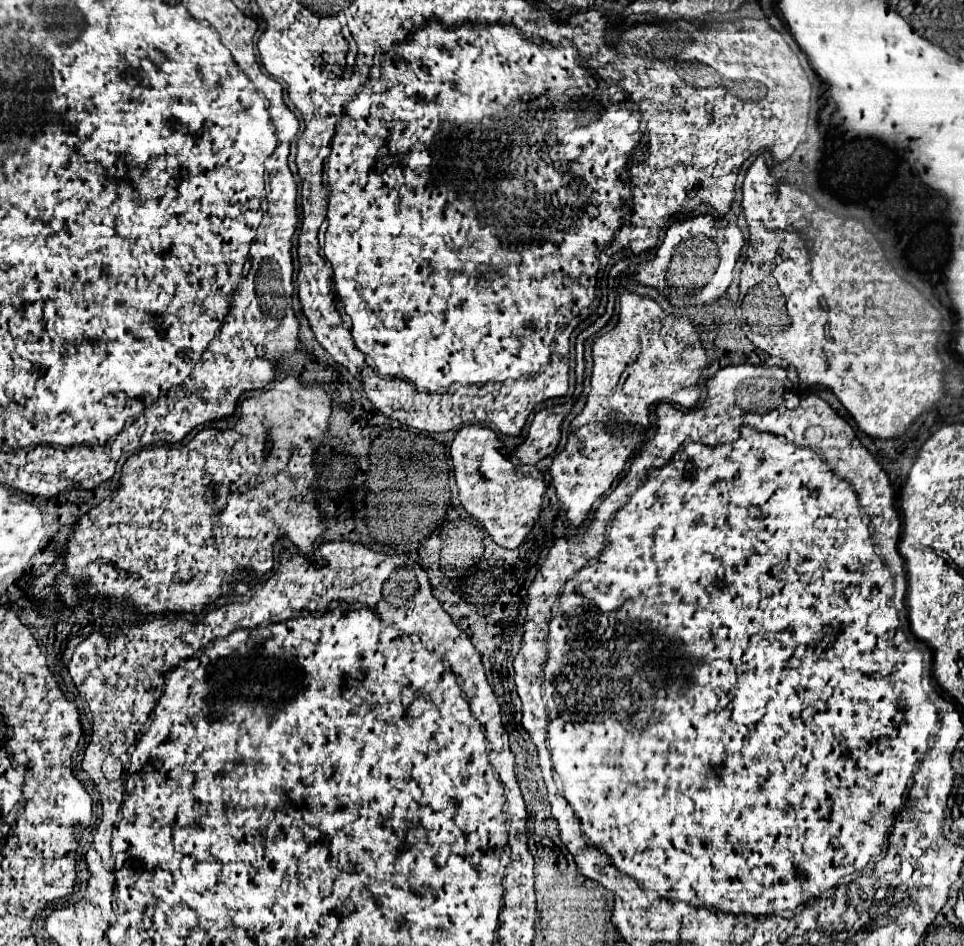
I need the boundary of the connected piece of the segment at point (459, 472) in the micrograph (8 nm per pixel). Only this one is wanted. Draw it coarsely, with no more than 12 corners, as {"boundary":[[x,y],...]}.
{"boundary":[[470,424],[450,446],[460,502],[514,550],[540,516],[546,484],[514,462],[484,480],[482,452],[502,448]]}

